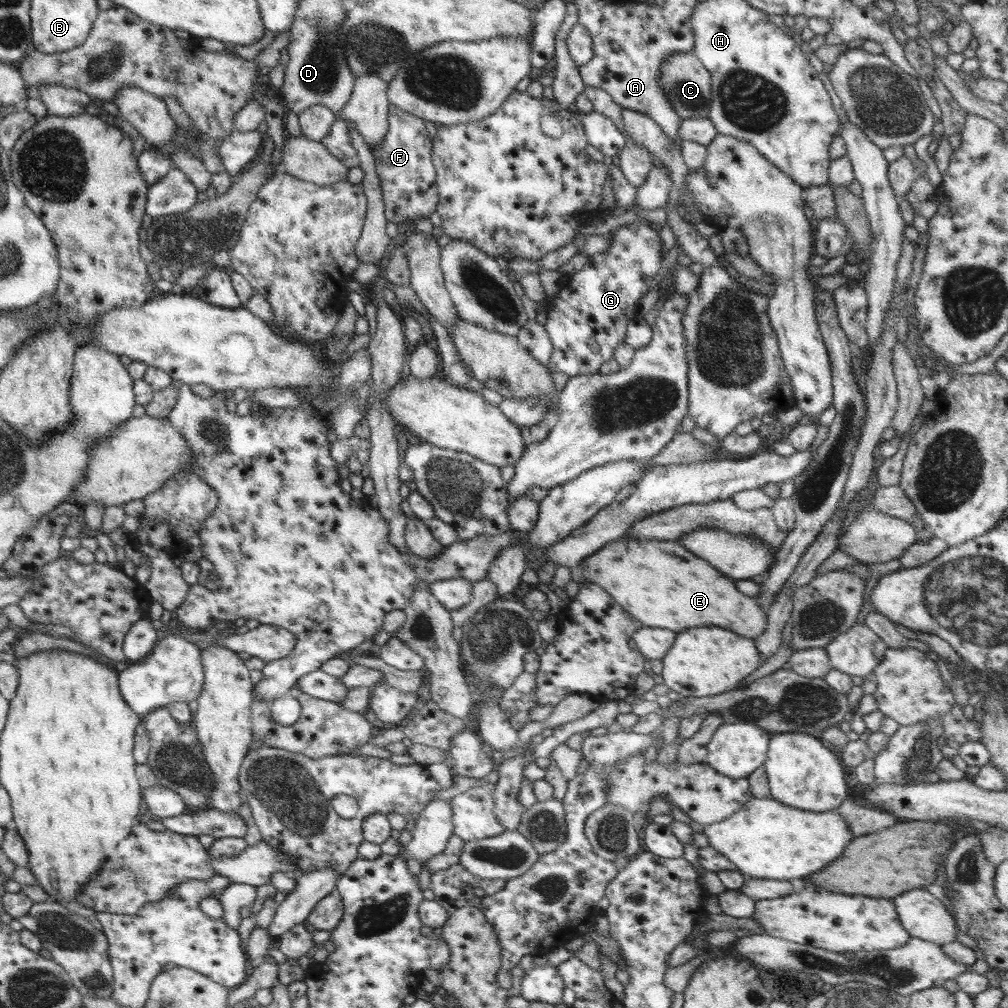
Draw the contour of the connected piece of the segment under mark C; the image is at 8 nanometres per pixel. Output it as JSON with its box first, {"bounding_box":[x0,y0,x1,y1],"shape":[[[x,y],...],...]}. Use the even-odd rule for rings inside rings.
{"bounding_box":[659,52,711,119],"shape":[[[692,52],[672,53],[662,61],[659,85],[665,90],[666,96],[674,110],[683,119],[707,118],[711,104],[711,74],[702,61]]]}

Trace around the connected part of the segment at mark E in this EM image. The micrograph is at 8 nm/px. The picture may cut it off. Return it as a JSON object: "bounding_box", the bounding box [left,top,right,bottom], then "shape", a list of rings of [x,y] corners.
{"bounding_box":[580,537,767,640],"shape":[[[620,537],[615,541],[608,541],[600,550],[584,558],[580,565],[586,572],[588,582],[601,586],[626,612],[644,626],[678,633],[686,628],[714,624],[752,640],[764,634],[762,630],[767,625],[767,615],[759,601],[738,591],[732,580],[728,580],[724,574],[714,570],[706,560],[694,556],[692,552],[688,552],[674,541]]]}

